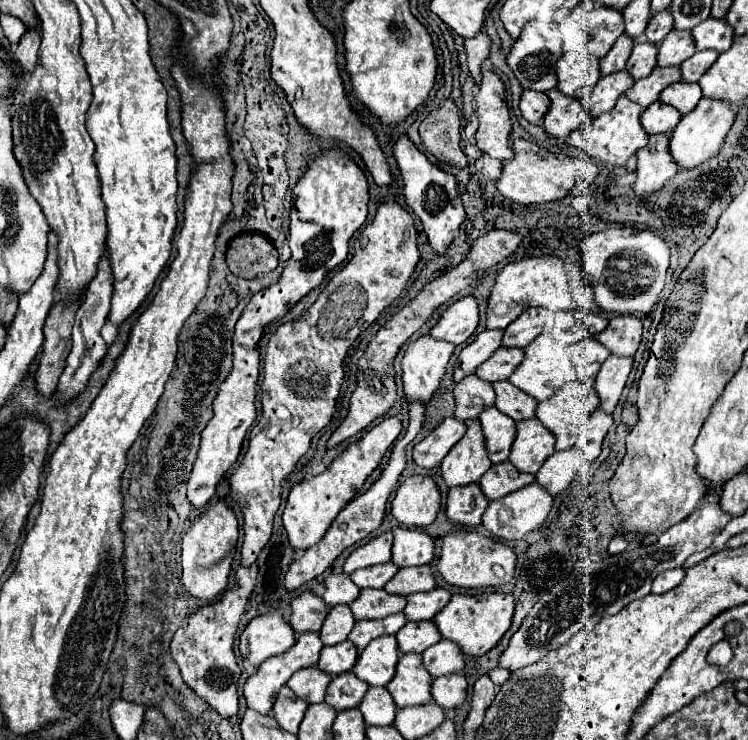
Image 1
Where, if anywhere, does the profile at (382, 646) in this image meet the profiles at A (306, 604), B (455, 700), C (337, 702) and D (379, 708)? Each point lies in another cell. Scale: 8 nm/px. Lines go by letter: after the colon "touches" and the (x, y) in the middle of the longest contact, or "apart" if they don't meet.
A: apart
B: apart
C: touches (360, 678)
D: touches (378, 686)

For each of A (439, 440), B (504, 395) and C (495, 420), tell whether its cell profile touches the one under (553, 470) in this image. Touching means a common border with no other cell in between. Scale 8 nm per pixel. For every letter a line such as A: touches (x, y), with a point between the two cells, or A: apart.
A: apart
B: apart
C: apart

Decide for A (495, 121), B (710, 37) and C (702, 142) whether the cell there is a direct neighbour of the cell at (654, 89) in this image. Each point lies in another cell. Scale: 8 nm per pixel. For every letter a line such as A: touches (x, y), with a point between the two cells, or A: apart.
A: apart
B: apart
C: apart

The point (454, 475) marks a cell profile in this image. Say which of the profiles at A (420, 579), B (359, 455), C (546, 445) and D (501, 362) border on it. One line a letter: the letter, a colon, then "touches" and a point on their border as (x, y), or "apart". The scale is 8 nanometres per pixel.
A: apart
B: apart
C: apart
D: apart

